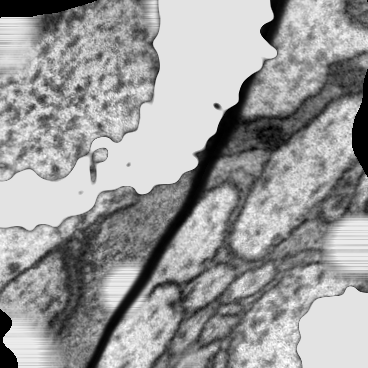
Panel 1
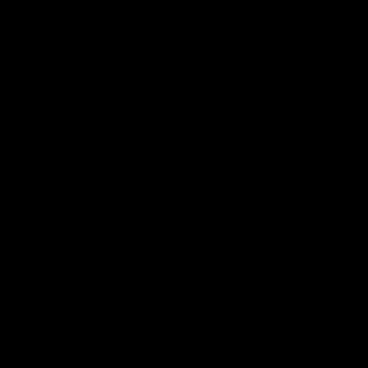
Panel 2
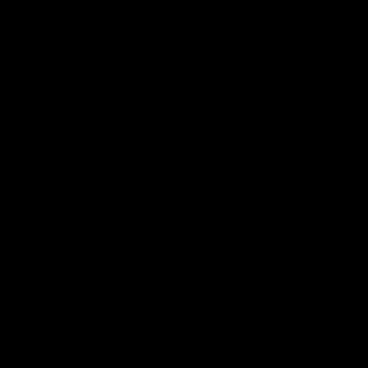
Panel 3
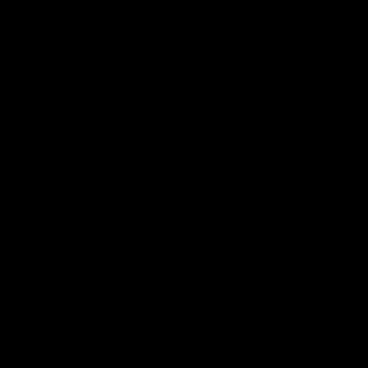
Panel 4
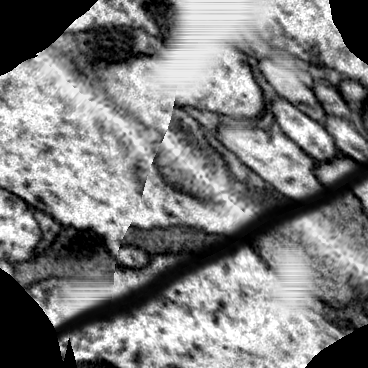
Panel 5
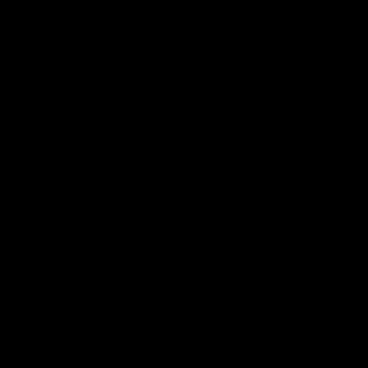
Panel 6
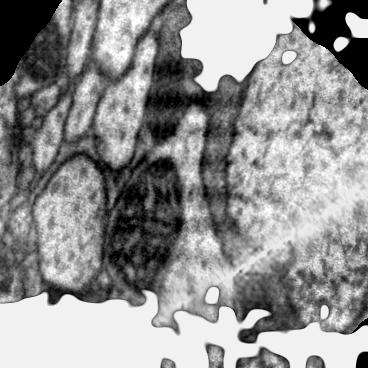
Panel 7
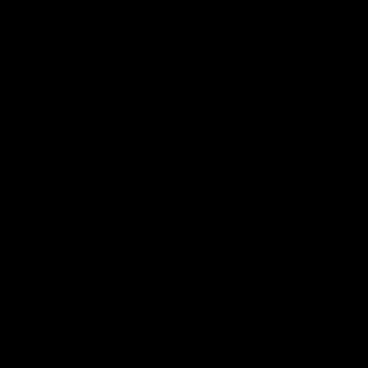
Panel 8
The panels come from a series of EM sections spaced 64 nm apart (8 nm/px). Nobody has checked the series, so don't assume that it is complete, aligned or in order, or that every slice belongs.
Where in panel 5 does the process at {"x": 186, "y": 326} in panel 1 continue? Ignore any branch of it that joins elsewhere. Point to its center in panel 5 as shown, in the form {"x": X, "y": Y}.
{"x": 347, "y": 141}

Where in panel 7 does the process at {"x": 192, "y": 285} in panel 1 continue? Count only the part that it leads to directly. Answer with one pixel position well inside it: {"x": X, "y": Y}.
{"x": 89, "y": 89}

